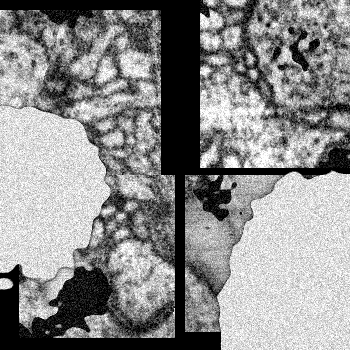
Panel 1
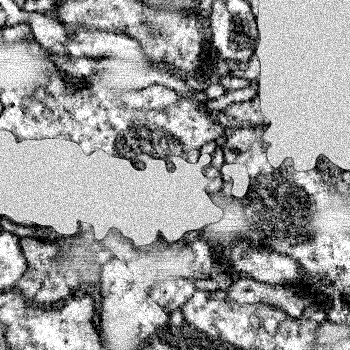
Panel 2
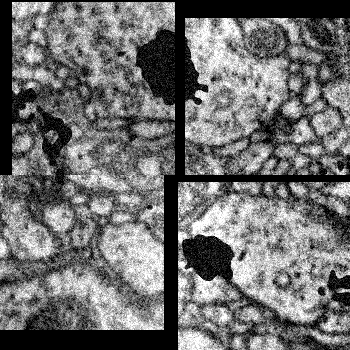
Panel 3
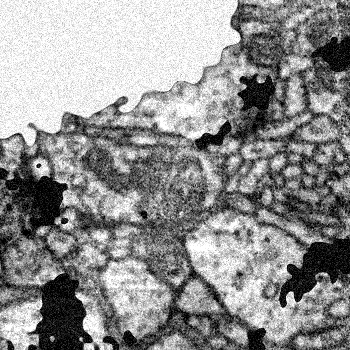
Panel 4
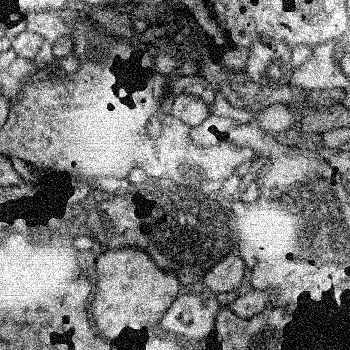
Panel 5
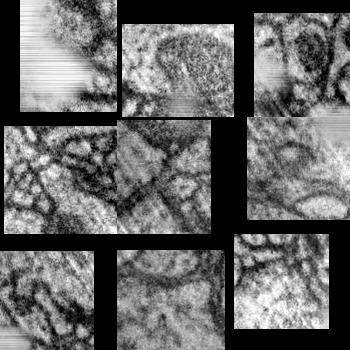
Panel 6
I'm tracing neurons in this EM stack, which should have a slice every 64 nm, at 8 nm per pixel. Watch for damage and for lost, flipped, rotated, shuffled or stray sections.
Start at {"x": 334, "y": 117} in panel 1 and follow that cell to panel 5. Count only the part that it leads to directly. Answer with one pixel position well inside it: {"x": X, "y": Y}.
{"x": 191, "y": 110}

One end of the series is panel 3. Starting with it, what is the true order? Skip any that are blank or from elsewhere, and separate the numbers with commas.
3, 4, 1, 6, 2, 5

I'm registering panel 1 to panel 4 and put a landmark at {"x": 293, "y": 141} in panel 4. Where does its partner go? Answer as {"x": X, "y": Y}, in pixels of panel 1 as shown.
{"x": 110, "y": 106}

